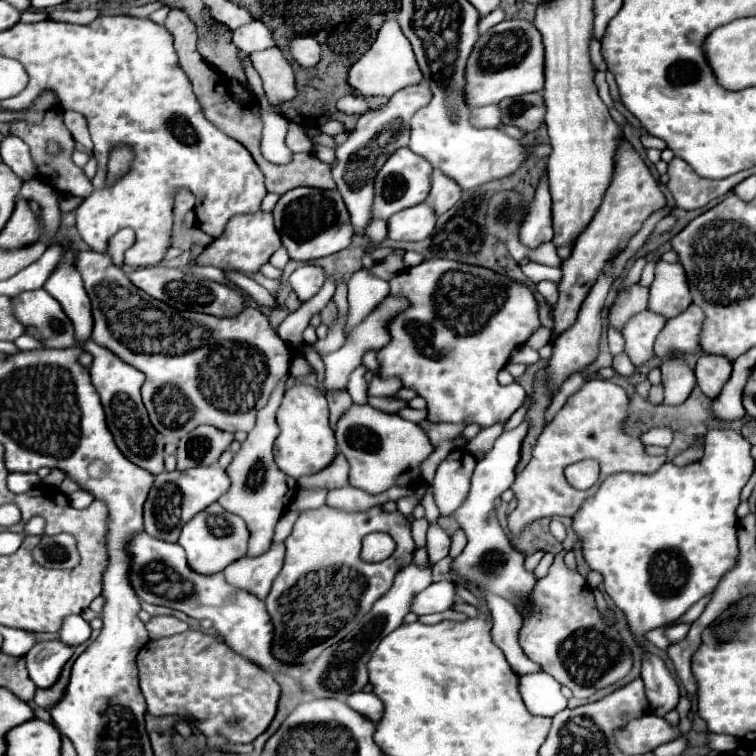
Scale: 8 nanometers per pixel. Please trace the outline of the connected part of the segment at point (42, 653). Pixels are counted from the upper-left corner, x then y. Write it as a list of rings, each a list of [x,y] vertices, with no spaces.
[[[59,640],[35,644],[25,654],[29,678],[37,688],[51,688],[59,680],[59,674],[71,656],[73,648]]]

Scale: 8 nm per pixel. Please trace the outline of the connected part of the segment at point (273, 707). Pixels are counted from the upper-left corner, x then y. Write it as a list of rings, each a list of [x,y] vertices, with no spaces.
[[[197,630],[147,642],[137,654],[137,668],[147,712],[189,718],[207,738],[223,736],[233,744],[253,742],[277,714],[281,692],[273,676],[235,654],[223,640]]]

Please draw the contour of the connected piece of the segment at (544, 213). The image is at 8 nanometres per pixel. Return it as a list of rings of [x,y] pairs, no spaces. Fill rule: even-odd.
[[[547,174],[539,178],[539,186],[531,204],[525,210],[519,240],[527,248],[537,248],[543,242],[553,240],[553,222],[551,222],[551,192],[547,188]]]

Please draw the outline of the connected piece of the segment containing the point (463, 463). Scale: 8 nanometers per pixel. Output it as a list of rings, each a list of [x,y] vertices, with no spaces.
[[[461,450],[457,452],[459,454],[449,454],[437,466],[435,478],[431,482],[431,492],[441,516],[449,516],[451,512],[455,512],[469,492],[475,456],[467,456]]]

